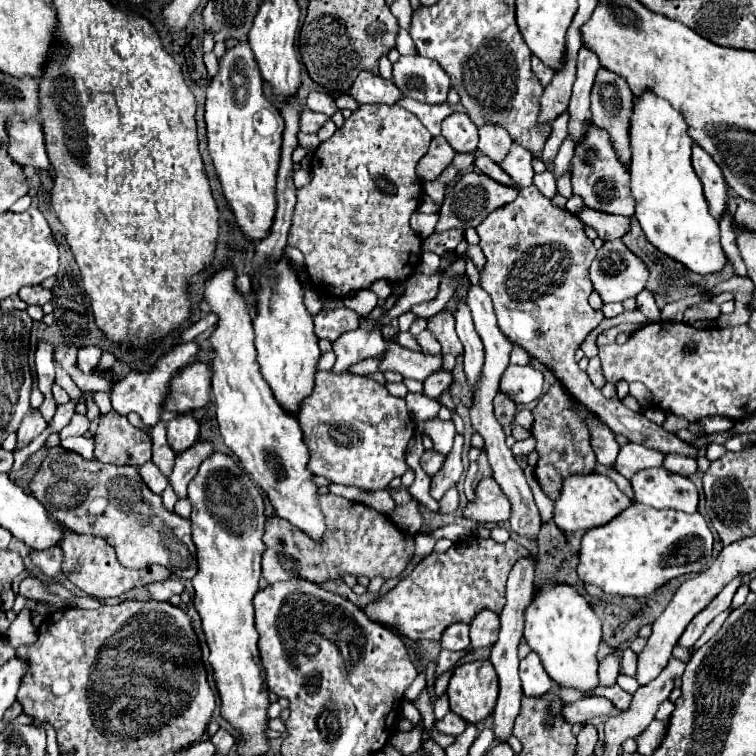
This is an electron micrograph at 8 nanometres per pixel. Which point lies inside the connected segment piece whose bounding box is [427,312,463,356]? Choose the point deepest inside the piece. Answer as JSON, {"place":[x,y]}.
{"place":[442,325]}

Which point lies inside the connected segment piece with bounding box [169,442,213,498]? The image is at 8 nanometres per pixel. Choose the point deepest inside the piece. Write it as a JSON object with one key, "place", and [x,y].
{"place":[186,466]}

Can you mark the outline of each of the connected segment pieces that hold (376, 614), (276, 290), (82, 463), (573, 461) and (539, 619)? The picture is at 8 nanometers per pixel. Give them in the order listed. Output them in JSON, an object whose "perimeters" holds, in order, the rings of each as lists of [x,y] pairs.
{"perimeters":[[[[467,536],[455,542],[443,554],[431,552],[425,556],[407,578],[403,578],[391,592],[369,604],[365,612],[373,620],[401,632],[407,638],[439,642],[443,630],[447,630],[451,624],[471,624],[471,620],[485,608],[493,610],[495,614],[503,610],[505,582],[519,558],[533,556],[527,548],[511,538],[505,544],[499,544],[493,538]]],[[[283,256],[283,260],[279,260],[279,264],[267,272],[267,276],[259,276],[259,292],[255,292],[255,296],[259,298],[259,304],[253,328],[261,374],[283,410],[297,416],[299,406],[307,396],[311,396],[311,390],[315,388],[321,350],[313,332],[313,316],[305,310],[303,304],[303,288],[291,270],[287,256]]],[[[61,446],[49,450],[37,476],[29,482],[31,494],[45,504],[45,508],[55,516],[67,530],[77,534],[101,536],[115,550],[119,562],[127,568],[145,568],[159,564],[171,574],[191,580],[197,574],[197,548],[191,540],[191,522],[187,518],[175,516],[163,508],[161,496],[153,494],[141,480],[135,466],[115,466],[103,464],[99,460],[83,460],[79,454],[73,454]]],[[[555,382],[545,396],[537,402],[533,410],[533,424],[531,424],[531,436],[535,438],[535,450],[539,454],[537,466],[535,466],[535,478],[545,492],[549,500],[557,500],[561,494],[561,484],[567,476],[575,474],[593,474],[595,472],[595,452],[591,448],[591,434],[589,428],[575,412],[571,398],[567,396],[565,388]]],[[[545,584],[525,612],[525,640],[541,658],[545,672],[561,688],[591,692],[597,688],[597,648],[601,642],[601,620],[587,600],[567,584]]]]}

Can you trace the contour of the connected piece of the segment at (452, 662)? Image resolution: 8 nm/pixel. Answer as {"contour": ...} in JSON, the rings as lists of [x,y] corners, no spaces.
{"contour":[[[470,648],[457,652],[442,649],[437,659],[437,677],[442,675],[451,667],[455,666],[457,661],[462,659],[466,654],[468,654],[471,651],[472,649]]]}

